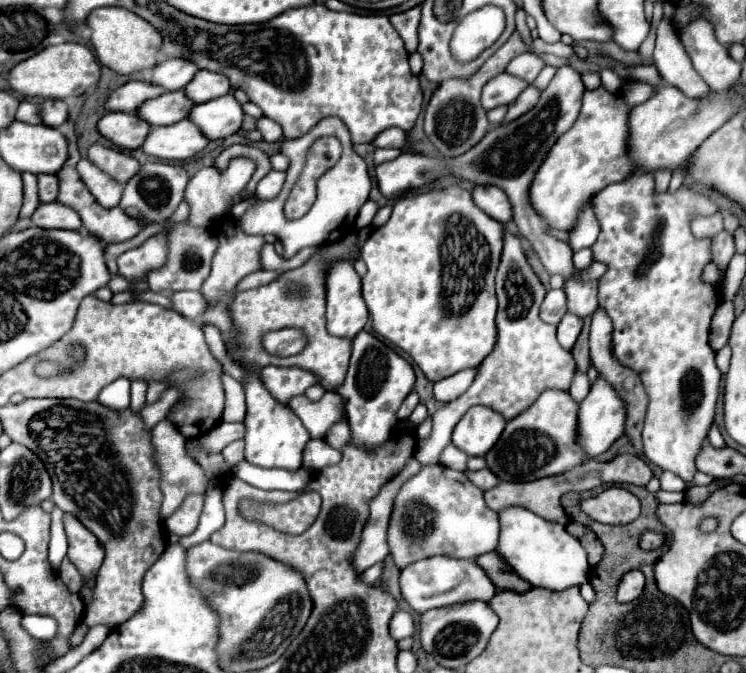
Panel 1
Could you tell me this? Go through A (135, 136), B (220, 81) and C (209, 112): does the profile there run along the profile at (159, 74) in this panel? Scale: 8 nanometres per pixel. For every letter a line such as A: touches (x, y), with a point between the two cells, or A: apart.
A: apart
B: touches (191, 79)
C: apart

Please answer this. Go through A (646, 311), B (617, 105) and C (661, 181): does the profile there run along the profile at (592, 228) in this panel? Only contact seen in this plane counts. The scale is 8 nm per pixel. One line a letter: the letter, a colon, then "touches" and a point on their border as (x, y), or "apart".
A: touches (597, 222)
B: touches (578, 218)
C: apart

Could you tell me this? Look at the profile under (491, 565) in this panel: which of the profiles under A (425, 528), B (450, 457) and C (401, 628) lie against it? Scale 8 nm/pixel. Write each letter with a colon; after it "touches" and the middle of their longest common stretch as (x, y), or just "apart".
A: touches (485, 553)
B: apart
C: apart

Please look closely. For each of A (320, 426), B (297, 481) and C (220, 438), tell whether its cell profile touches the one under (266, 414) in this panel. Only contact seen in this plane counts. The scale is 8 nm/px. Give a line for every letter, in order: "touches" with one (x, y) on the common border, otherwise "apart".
A: touches (300, 420)
B: touches (270, 468)
C: touches (245, 430)

